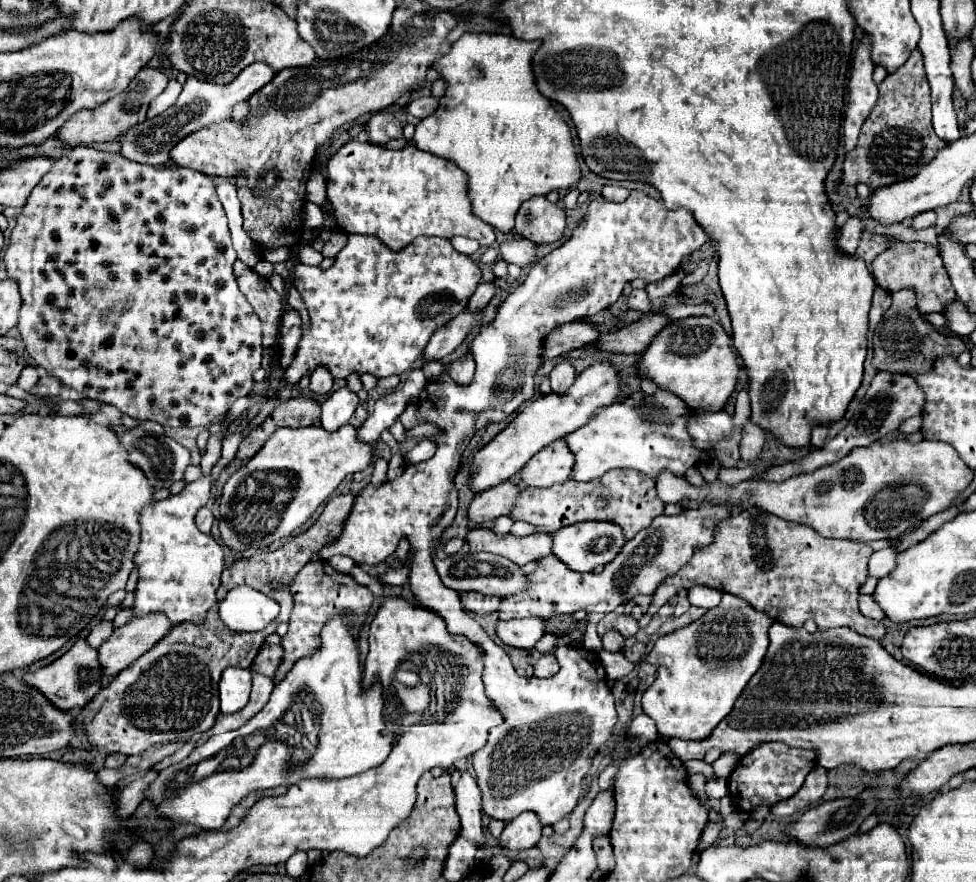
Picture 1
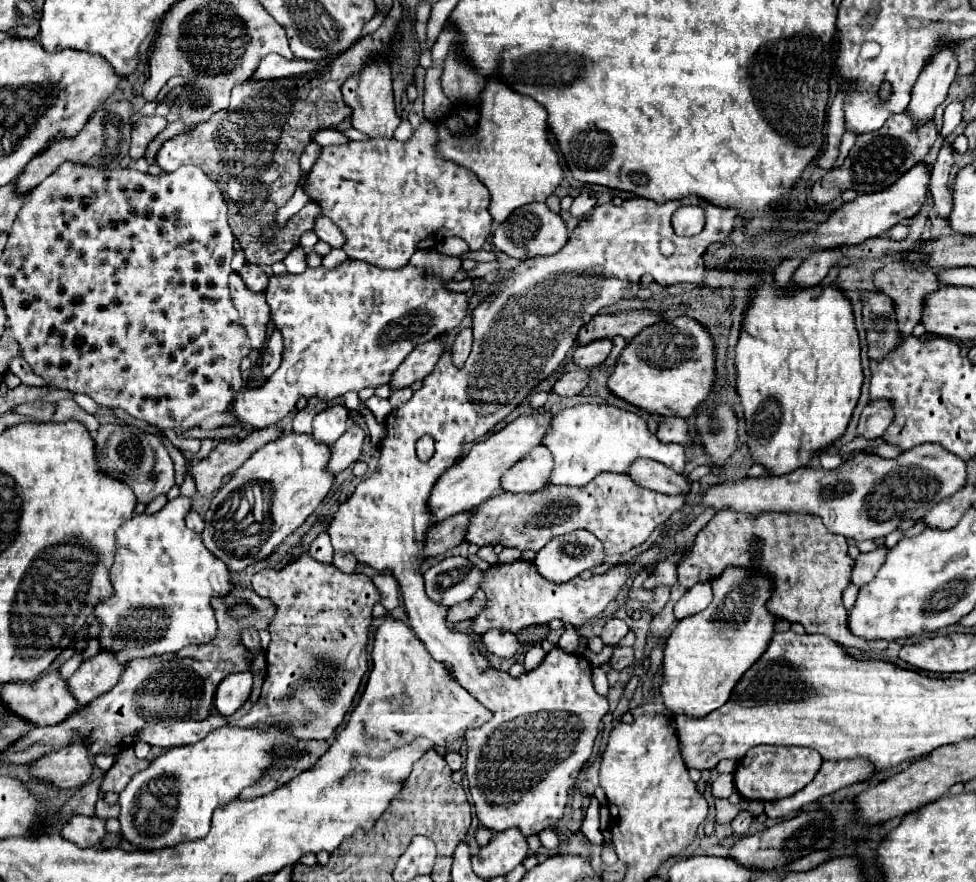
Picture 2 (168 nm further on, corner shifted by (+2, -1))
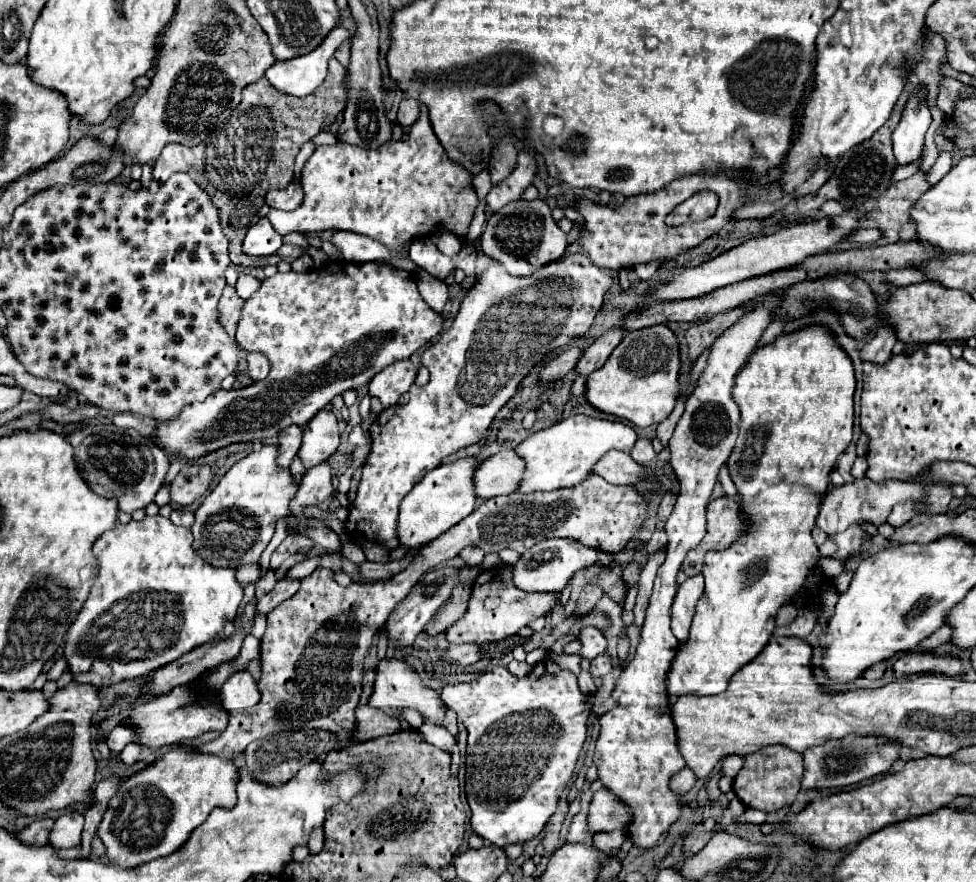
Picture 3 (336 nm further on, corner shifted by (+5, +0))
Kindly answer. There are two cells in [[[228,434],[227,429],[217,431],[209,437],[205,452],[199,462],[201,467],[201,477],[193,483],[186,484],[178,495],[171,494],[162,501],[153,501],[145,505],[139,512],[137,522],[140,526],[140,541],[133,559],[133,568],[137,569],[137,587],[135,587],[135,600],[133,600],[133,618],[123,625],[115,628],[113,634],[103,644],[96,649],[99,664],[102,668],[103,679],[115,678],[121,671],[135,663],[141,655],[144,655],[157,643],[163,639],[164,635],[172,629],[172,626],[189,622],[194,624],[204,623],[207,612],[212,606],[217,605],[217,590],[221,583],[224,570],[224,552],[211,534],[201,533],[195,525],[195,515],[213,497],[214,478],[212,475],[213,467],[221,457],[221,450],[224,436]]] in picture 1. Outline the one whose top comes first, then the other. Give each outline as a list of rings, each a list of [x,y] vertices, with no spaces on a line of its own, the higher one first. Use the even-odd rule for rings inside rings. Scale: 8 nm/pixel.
[[[227,429],[217,431],[209,437],[205,452],[199,462],[201,477],[193,483],[186,484],[178,495],[171,494],[162,501],[153,501],[145,505],[139,512],[137,522],[140,526],[140,541],[133,559],[133,568],[137,569],[137,587],[135,587],[135,600],[133,600],[133,618],[140,618],[150,614],[165,614],[172,626],[189,622],[194,624],[204,623],[207,612],[212,606],[217,605],[217,590],[221,583],[224,570],[224,552],[211,534],[201,533],[195,525],[195,515],[213,497],[214,478],[213,467],[221,457],[224,436],[228,434]]]
[[[150,614],[140,618],[132,618],[123,627],[115,628],[113,634],[103,644],[101,648],[96,649],[99,664],[102,668],[103,679],[109,680],[115,678],[121,671],[135,663],[141,655],[144,655],[157,643],[163,639],[164,635],[172,629],[172,625],[165,614]]]

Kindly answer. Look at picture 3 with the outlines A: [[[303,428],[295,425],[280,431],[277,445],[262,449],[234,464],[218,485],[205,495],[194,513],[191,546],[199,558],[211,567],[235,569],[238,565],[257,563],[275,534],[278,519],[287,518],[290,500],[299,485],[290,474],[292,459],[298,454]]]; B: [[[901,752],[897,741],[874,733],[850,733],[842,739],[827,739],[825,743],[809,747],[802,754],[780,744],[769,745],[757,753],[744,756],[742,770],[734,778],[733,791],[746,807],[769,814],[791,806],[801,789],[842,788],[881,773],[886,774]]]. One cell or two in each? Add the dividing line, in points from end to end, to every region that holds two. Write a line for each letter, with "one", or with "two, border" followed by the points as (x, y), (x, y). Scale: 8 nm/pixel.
A: two, border (277, 445), (276, 463), (281, 468), (288, 469)
B: two, border (802, 754), (803, 773), (800, 782), (802, 788)

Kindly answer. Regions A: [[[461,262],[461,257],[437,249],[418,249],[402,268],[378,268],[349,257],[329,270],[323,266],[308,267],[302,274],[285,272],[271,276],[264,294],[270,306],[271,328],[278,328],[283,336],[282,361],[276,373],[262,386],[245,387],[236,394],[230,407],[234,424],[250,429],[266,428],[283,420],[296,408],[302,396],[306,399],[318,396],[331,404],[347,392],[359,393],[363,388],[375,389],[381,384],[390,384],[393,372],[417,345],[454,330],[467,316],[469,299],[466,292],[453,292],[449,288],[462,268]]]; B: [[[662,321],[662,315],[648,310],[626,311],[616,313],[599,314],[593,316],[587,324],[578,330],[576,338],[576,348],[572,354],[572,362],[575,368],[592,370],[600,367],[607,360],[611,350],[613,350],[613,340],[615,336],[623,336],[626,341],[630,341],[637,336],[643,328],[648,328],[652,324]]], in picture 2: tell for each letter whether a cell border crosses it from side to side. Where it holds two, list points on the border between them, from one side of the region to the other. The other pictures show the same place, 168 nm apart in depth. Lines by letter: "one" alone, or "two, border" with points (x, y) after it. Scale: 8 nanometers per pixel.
A: one
B: two, border (610, 339), (601, 337), (586, 344), (576, 345)

